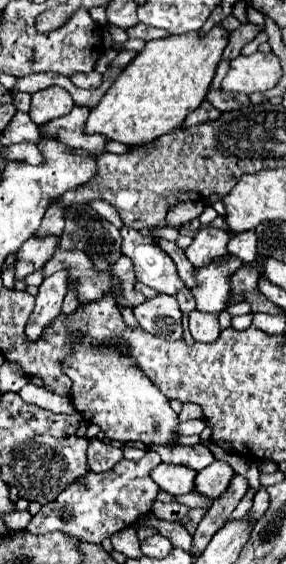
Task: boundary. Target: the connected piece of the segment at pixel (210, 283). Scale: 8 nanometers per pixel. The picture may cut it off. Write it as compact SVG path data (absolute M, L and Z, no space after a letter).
M230 256L226 264L208 264L194 270L196 286L192 288L192 294L196 298L196 310L218 316L228 308L230 292L226 290L226 274L238 270L238 266L242 266L242 260Z

